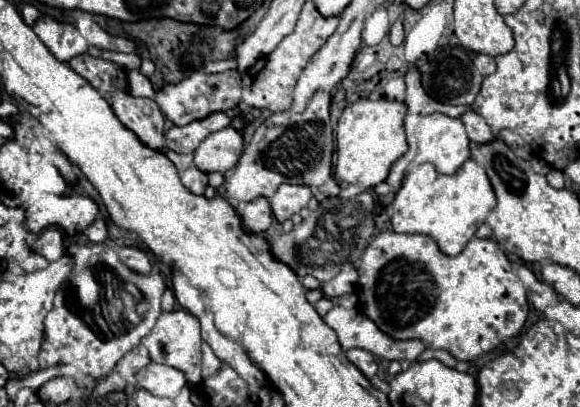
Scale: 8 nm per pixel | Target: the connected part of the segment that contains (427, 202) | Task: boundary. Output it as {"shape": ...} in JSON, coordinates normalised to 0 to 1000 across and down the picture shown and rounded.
{"shape":[[[805,391],[781,430],[757,425],[743,400],[712,405],[678,494],[678,568],[684,572],[733,572],[743,577],[764,622],[791,627],[822,558],[836,548],[853,509],[853,474],[833,405]]]}

